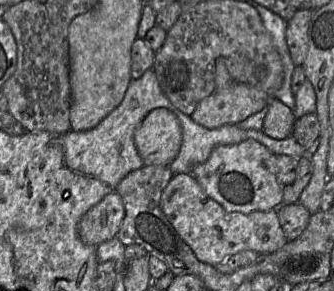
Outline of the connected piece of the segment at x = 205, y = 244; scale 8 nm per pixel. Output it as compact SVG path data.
M192 174L173 175L162 192L160 206L196 257L213 267L241 251L269 254L288 242L279 223L277 209L249 214L227 211L205 193Z

